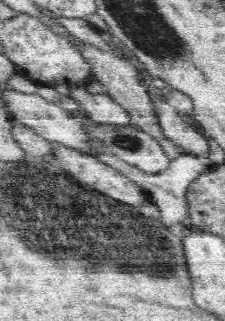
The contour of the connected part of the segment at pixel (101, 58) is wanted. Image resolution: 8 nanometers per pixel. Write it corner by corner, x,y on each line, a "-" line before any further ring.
91,45
85,47
85,52
83,54
94,66
95,79
97,79
100,84
107,86
107,94
128,111
133,125
145,131
162,146
164,154
166,154
166,158
168,158
169,162
180,157
180,155
184,153
184,150
177,143
174,143
172,139
166,137
163,127
159,122
159,115
157,114
155,103
151,98
150,87
147,83
142,83
142,81
140,81
135,67
129,64
128,61
120,59
115,55
102,52
102,50

